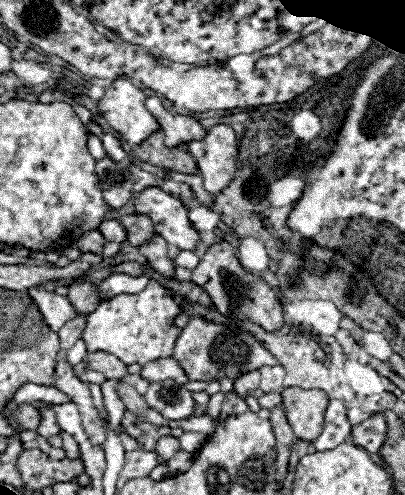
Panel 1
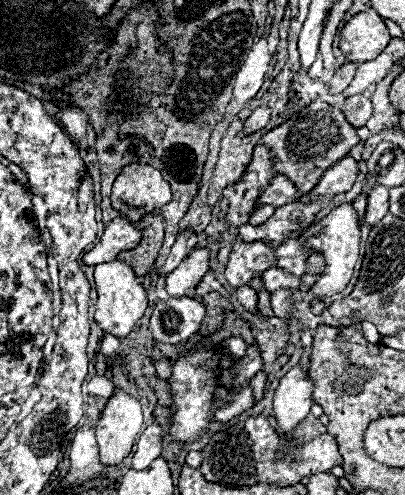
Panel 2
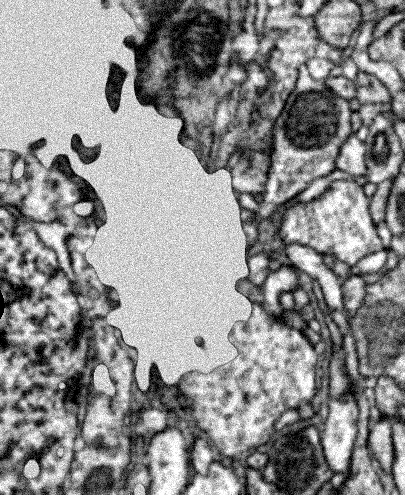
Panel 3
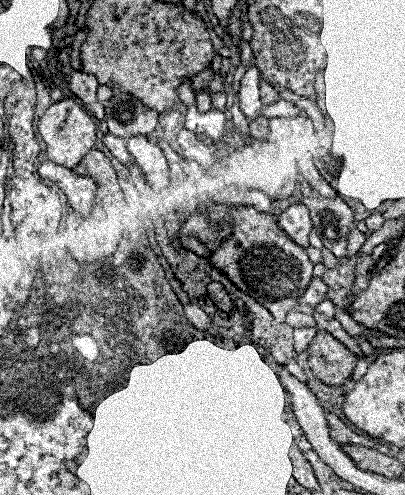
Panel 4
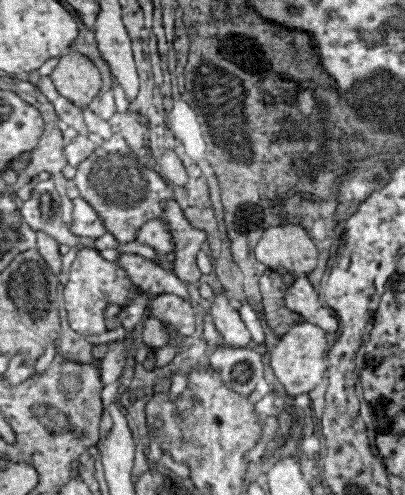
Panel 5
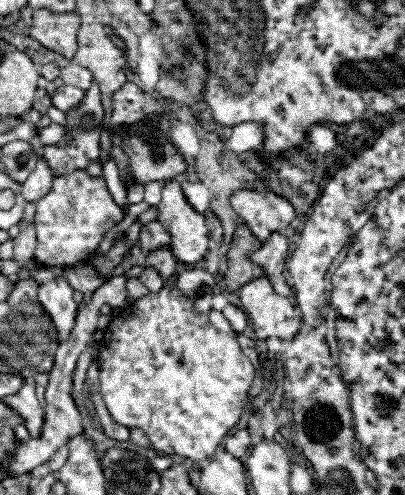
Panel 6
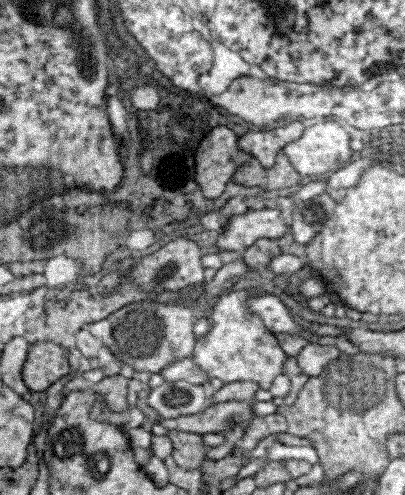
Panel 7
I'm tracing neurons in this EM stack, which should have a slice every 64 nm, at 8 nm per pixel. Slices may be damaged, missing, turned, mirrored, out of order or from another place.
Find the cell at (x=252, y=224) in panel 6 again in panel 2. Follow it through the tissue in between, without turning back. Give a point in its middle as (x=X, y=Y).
(x=139, y=189)

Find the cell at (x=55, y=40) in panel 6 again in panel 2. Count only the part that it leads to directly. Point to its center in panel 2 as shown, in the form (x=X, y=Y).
(x=366, y=35)

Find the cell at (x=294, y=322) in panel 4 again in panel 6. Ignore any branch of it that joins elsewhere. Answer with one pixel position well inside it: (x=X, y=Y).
(x=77, y=76)

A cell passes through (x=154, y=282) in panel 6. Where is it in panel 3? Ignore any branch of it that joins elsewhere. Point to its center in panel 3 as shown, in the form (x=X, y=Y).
(x=258, y=266)

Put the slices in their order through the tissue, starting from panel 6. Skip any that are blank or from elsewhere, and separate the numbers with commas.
6, 1, 7, 3, 4, 5, 2

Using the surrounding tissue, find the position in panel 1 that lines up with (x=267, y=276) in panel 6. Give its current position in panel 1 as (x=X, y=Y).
(x=156, y=123)

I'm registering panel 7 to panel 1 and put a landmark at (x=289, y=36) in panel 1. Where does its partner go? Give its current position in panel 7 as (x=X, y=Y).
(x=199, y=19)

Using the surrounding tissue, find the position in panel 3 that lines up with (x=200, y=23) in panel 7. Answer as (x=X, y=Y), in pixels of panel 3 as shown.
(x=10, y=214)

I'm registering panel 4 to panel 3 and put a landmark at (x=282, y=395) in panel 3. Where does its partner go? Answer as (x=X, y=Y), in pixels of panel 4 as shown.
(x=169, y=13)

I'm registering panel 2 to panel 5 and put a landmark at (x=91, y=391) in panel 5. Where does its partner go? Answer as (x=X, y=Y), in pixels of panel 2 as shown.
(x=321, y=350)

